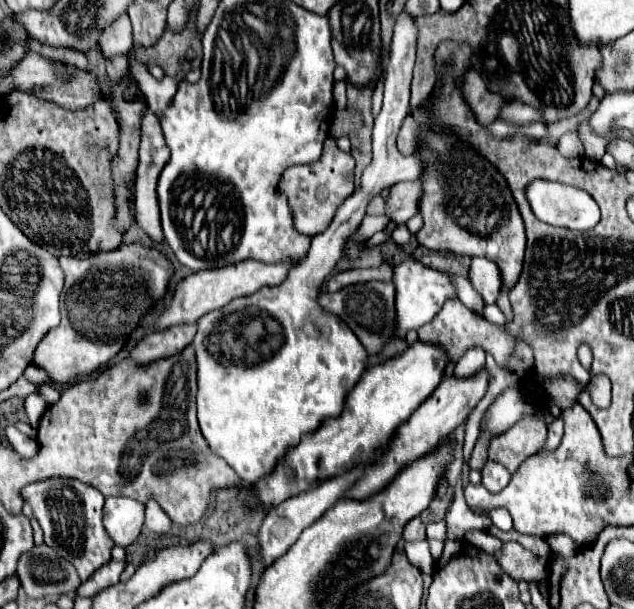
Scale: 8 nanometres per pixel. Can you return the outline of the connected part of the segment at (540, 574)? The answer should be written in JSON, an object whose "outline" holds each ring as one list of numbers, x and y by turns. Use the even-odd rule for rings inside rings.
{"outline":[[506,542,502,550,494,552,496,562,502,566,502,570,514,578,520,580,542,580,548,576,546,572,546,560,534,556,530,550,522,548,518,542]]}

